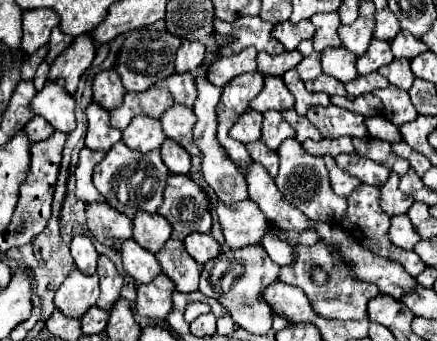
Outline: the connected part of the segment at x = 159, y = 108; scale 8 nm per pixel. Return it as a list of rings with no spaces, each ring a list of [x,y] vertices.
[[[151,87],[149,91],[143,91],[143,93],[125,93],[123,105],[111,111],[111,127],[125,129],[135,115],[161,119],[161,115],[171,105],[173,105],[173,99],[167,89]]]

